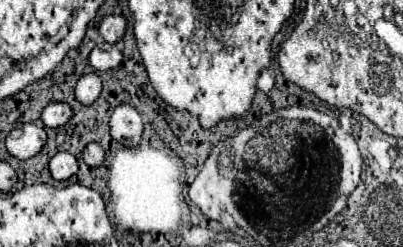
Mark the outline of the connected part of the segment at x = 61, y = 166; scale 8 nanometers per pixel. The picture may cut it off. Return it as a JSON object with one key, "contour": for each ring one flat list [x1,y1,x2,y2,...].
{"contour":[[58,152,50,160,50,174,54,180,68,180,78,172,78,160,70,152]]}

